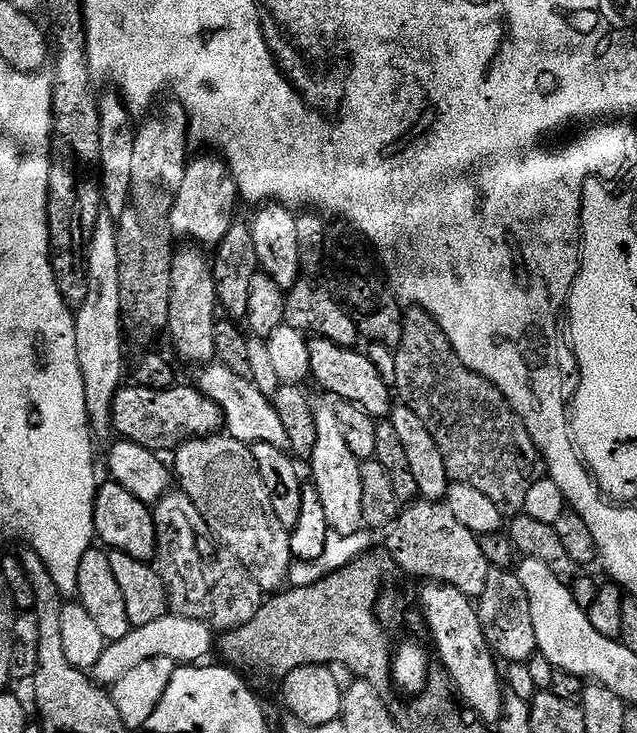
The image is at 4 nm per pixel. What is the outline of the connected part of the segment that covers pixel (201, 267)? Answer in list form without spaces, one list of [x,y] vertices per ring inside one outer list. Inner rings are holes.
[[[184,246],[172,258],[172,281],[170,282],[170,318],[167,335],[172,335],[172,344],[184,360],[207,366],[216,360],[214,330],[218,323],[216,283],[212,273],[211,259],[199,247]]]

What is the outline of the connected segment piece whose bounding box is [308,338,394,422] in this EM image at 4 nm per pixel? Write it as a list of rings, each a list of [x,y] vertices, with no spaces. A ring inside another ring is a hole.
[[[312,338],[308,340],[310,352],[311,379],[317,380],[337,401],[354,402],[354,406],[362,406],[366,414],[380,422],[391,417],[394,407],[394,392],[383,382],[377,367],[370,358],[356,348],[343,348],[329,340]]]

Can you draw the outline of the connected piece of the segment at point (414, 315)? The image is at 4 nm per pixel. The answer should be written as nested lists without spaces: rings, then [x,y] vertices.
[[[409,307],[404,312],[404,321],[402,322],[402,338],[399,346],[394,349],[397,364],[397,382],[394,389],[395,395],[402,399],[403,407],[414,410],[414,414],[418,414],[418,418],[422,418],[422,422],[426,422],[426,430],[430,430],[430,434],[434,438],[434,442],[438,446],[438,450],[442,454],[442,462],[446,462],[446,470],[448,471],[449,481],[465,484],[466,486],[474,486],[474,490],[478,490],[481,494],[486,494],[486,498],[490,498],[490,502],[494,502],[494,506],[498,506],[500,511],[505,514],[520,514],[524,511],[524,503],[526,502],[526,494],[536,482],[546,476],[544,460],[540,456],[540,452],[534,446],[534,438],[530,438],[530,434],[526,430],[526,426],[522,422],[522,418],[518,418],[516,411],[508,405],[506,398],[499,392],[491,382],[486,378],[482,378],[477,372],[471,372],[462,362],[462,358],[458,358],[458,354],[454,350],[454,346],[448,340],[448,335],[442,330],[442,326],[438,326],[438,322],[430,313],[421,308]]]

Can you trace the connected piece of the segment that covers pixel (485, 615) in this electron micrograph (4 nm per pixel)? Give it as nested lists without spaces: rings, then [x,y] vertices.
[[[492,568],[486,578],[486,590],[478,598],[478,611],[488,647],[501,661],[508,664],[527,664],[538,652],[534,622],[530,619],[530,598],[515,574],[507,568]]]

